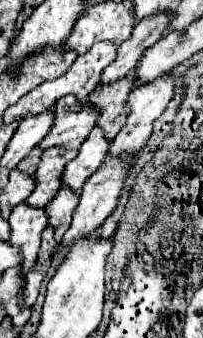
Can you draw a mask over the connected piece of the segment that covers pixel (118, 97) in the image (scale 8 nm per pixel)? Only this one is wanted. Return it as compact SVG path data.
M127 75L111 85L101 85L101 93L95 93L95 97L87 97L87 105L103 105L103 113L99 115L97 127L103 129L107 141L113 141L113 137L123 127L125 101L133 87L133 77Z

